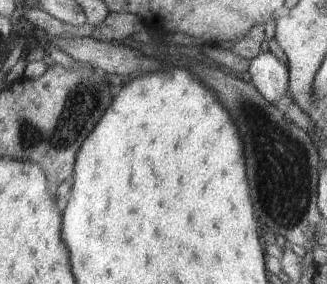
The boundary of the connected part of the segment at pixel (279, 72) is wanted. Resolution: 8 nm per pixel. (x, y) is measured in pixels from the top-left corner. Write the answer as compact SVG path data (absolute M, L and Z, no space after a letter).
M260 51L249 65L251 81L256 85L260 94L268 102L281 105L288 94L289 72L288 67L270 51Z

